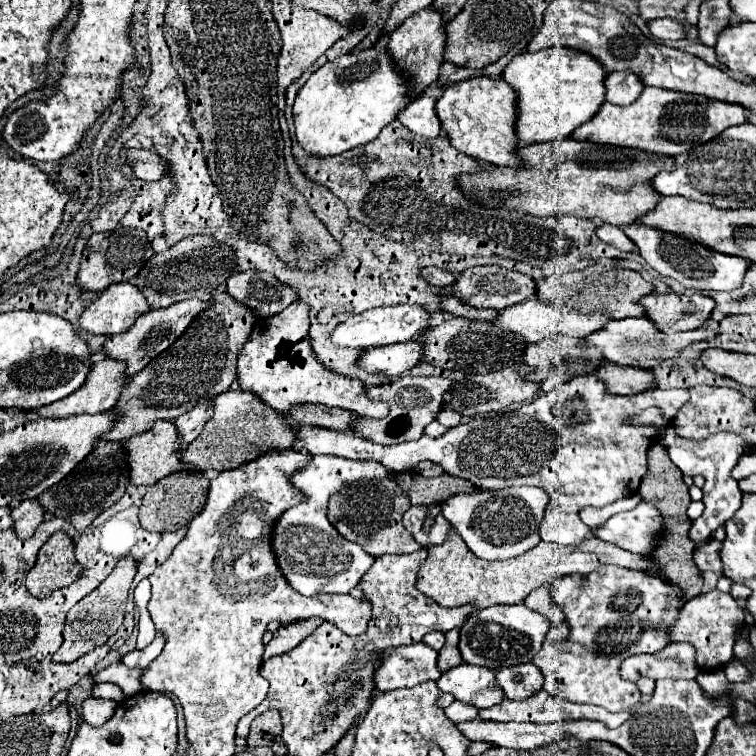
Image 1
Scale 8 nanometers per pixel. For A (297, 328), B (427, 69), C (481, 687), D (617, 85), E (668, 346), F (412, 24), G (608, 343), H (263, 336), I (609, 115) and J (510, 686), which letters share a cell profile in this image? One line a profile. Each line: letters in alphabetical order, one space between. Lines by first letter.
A H
B F
C
D
E G
I
J

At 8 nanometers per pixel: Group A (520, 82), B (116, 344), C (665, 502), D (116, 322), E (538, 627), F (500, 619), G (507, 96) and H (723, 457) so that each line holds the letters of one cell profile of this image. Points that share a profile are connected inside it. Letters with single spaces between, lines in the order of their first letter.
A
B
C
D
E F
G
H

